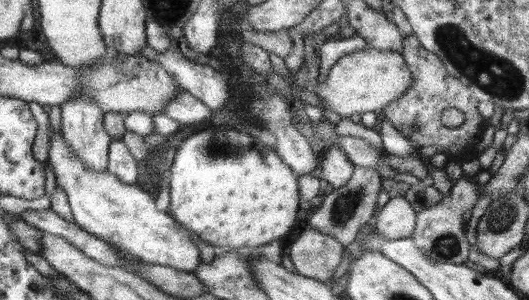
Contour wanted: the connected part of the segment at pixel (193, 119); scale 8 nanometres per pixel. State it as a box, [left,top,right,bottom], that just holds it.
[161,90,211,125]

